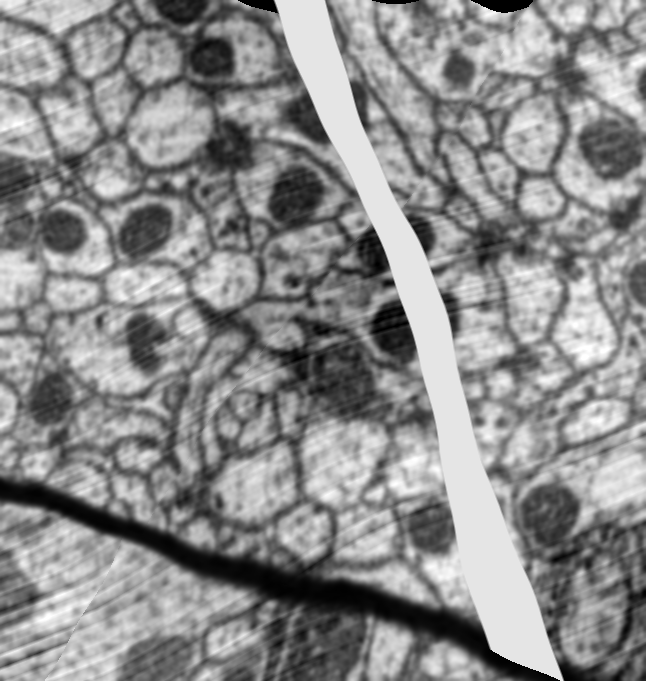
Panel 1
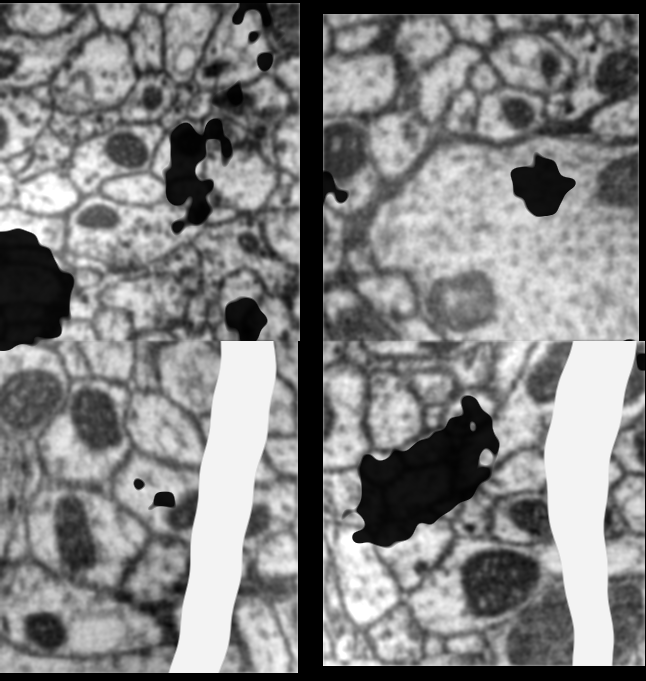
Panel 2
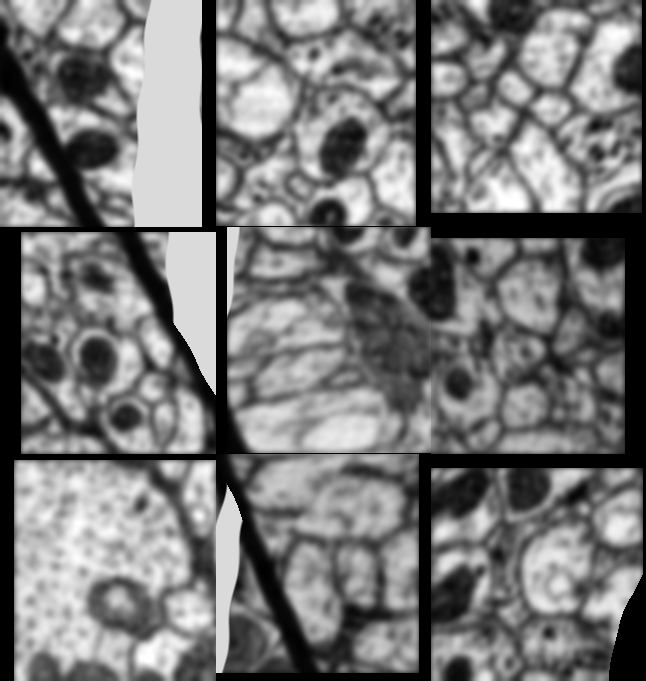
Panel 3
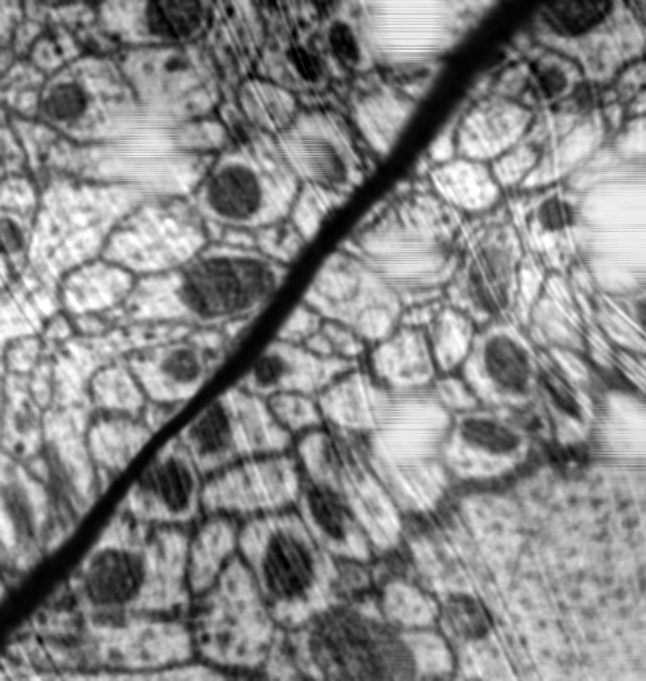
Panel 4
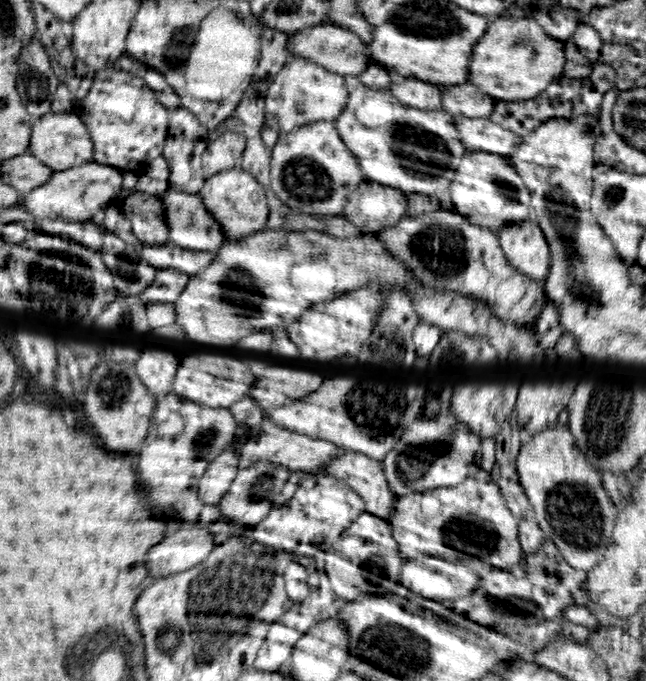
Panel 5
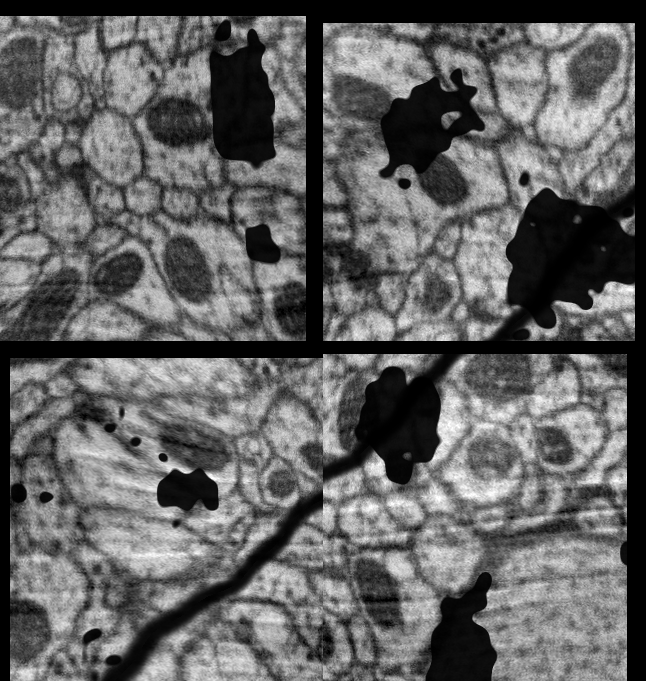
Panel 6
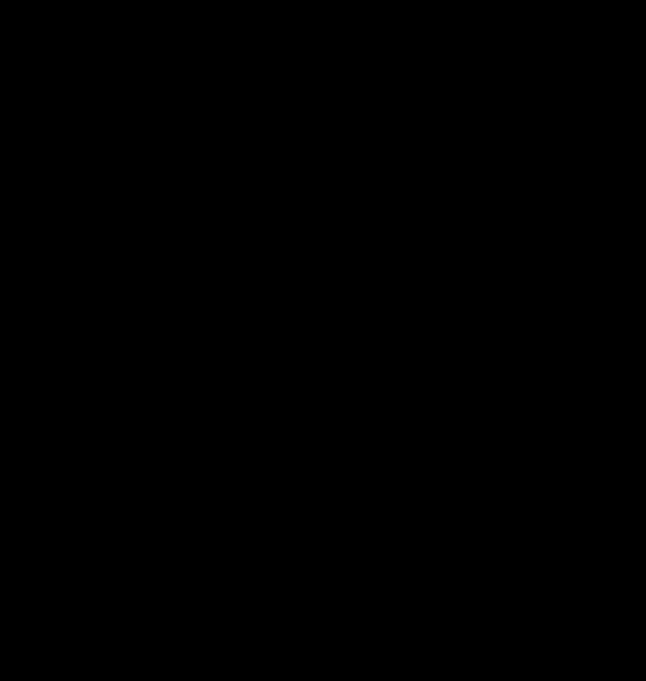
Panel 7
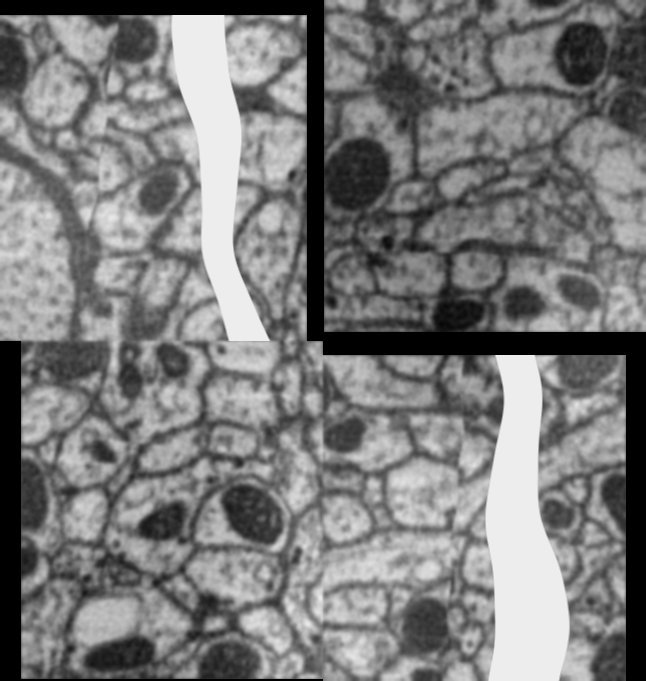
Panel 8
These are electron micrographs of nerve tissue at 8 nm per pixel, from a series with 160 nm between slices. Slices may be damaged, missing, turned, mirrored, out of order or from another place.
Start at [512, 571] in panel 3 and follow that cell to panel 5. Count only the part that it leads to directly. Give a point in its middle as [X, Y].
[508, 445]

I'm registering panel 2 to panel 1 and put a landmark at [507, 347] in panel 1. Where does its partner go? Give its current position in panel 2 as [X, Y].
[427, 605]

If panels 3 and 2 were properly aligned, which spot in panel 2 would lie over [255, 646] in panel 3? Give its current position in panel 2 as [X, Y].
[335, 327]

